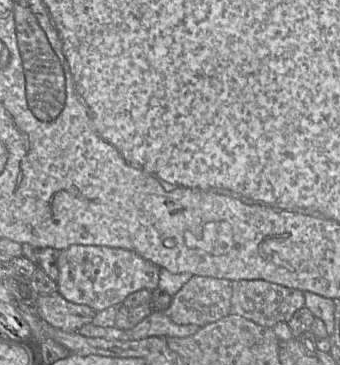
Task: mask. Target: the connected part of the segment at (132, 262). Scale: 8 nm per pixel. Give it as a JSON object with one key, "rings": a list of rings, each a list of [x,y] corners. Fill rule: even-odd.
{"rings":[[[71,245],[60,251],[57,266],[58,293],[67,301],[86,305],[96,312],[119,307],[125,298],[141,289],[158,287],[160,267],[133,251],[107,246]]]}

